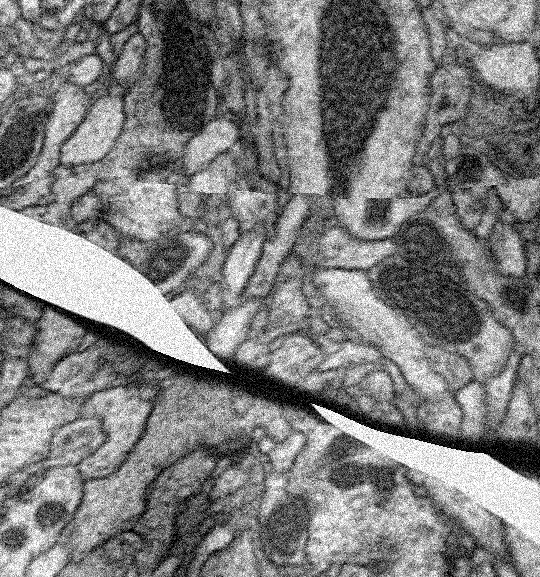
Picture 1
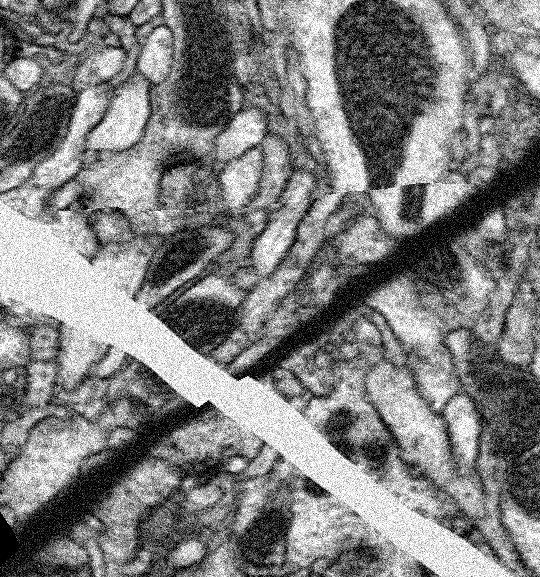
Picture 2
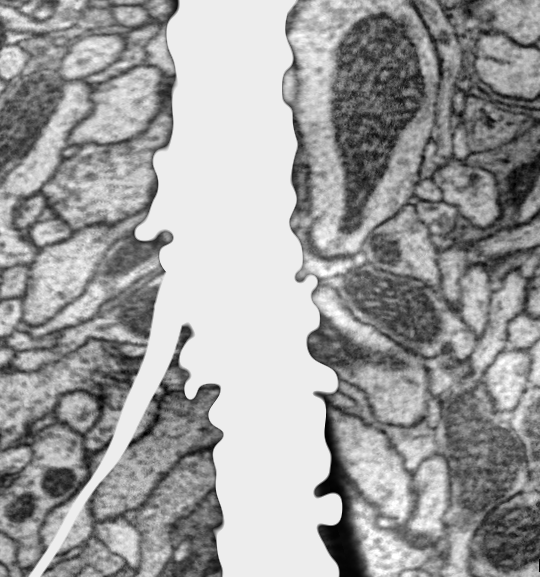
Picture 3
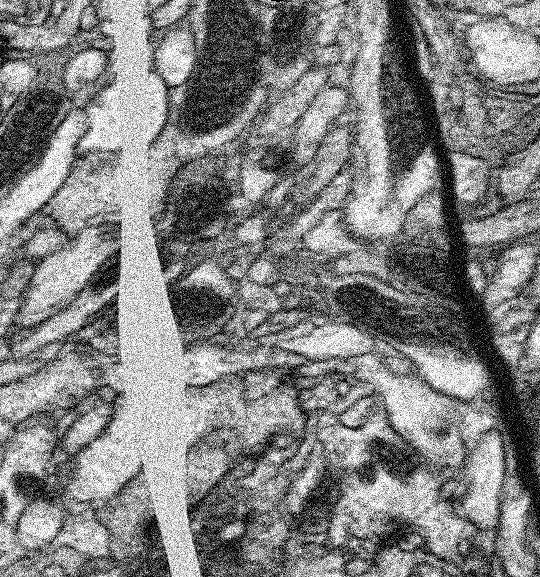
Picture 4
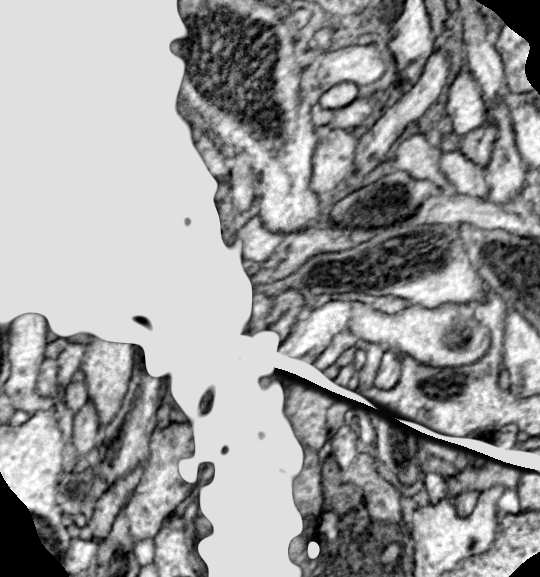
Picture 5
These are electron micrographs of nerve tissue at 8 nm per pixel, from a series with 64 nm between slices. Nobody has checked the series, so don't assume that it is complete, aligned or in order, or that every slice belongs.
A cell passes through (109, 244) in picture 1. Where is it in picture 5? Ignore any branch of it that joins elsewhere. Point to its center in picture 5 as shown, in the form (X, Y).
(71, 359)

